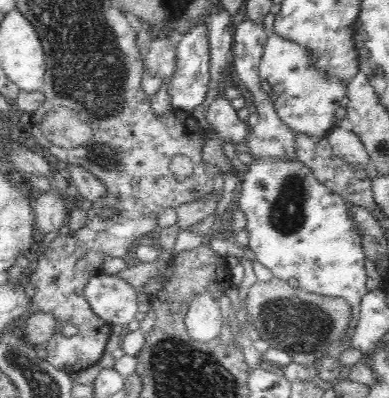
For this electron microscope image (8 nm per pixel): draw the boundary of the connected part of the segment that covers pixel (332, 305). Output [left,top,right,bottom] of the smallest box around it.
[245,276,354,366]

